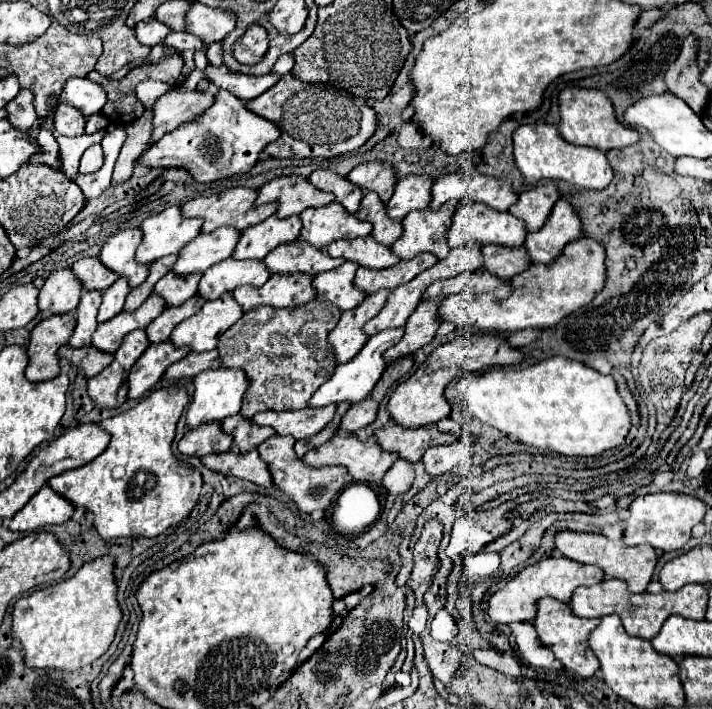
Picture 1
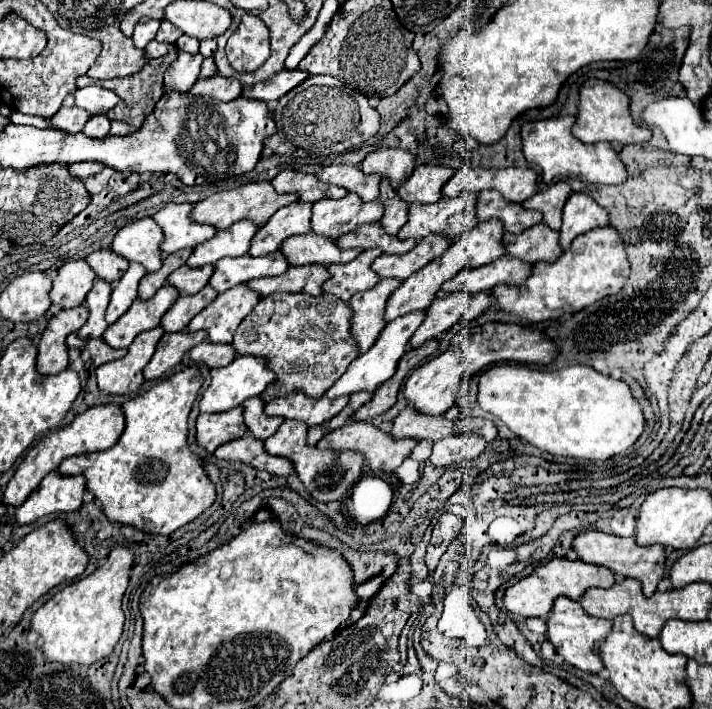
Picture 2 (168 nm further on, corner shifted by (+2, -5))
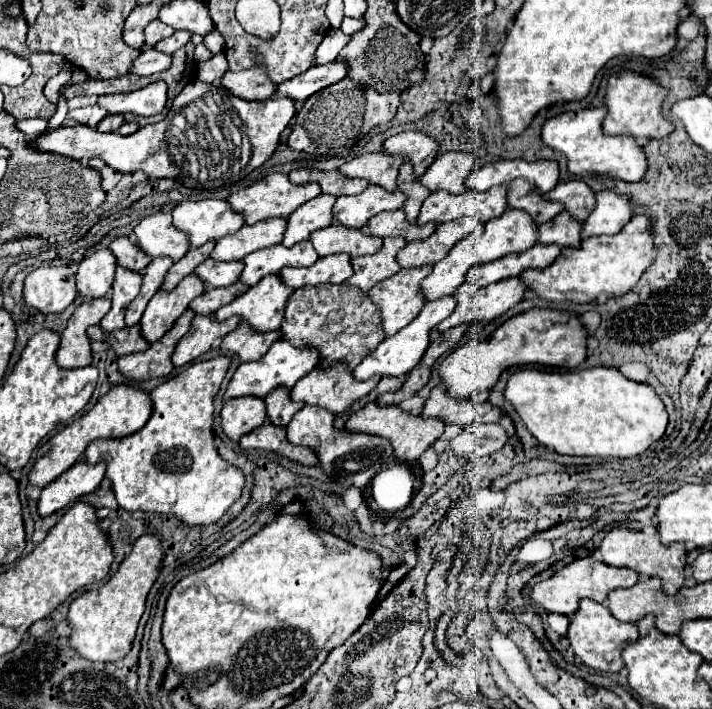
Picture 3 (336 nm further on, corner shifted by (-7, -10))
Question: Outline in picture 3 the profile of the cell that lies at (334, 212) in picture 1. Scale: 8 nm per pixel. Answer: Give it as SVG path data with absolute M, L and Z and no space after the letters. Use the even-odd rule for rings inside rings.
M368 185L360 195L342 195L334 205L334 219L346 227L362 229L378 211L396 211L406 201L402 191L386 191L378 185Z

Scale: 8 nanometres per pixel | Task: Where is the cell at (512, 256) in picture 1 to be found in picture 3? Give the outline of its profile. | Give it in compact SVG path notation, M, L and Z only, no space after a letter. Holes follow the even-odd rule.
M566 211L558 213L550 223L544 223L538 227L540 243L558 243L562 247L580 247L582 223L576 219L570 219Z

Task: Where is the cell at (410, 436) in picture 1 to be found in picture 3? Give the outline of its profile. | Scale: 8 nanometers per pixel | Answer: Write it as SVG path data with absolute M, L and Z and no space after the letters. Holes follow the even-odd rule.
M442 385L434 387L424 411L424 417L440 417L444 423L460 423L462 427L470 423L500 423L506 427L508 435L514 435L514 423L512 419L500 409L490 405L488 401L478 401L478 399L450 399L446 395L446 389Z

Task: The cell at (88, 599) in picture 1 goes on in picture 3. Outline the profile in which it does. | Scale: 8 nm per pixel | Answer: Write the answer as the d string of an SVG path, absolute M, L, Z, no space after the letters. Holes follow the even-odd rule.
M142 535L108 583L100 589L82 593L72 601L68 611L68 623L74 627L70 643L82 657L90 661L118 661L130 651L138 621L146 607L146 597L162 569L162 559L164 547L160 535Z

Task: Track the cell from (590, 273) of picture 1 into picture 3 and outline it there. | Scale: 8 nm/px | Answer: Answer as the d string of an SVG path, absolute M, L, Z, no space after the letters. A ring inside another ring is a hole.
M634 215L620 233L584 239L578 249L564 247L554 265L546 267L546 271L524 271L520 277L538 297L552 299L554 303L594 303L602 297L620 297L638 283L642 273L656 259L652 221L650 215Z

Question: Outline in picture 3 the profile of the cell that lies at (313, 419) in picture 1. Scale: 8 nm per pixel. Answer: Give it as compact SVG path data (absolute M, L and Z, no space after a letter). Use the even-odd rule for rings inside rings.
M332 363L330 367L314 367L310 371L310 375L304 375L294 387L292 387L292 399L294 401L304 401L306 405L320 405L332 413L340 413L344 411L346 407L350 407L356 399L362 399L366 397L376 385L378 385L380 379L368 379L364 383L358 383L354 379L354 373L352 369L348 369L348 363Z

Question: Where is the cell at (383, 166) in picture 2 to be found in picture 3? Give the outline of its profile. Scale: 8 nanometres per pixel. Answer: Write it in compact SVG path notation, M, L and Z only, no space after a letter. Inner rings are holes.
M418 129L402 131L384 141L386 153L404 153L414 165L414 175L420 177L438 157L438 141Z

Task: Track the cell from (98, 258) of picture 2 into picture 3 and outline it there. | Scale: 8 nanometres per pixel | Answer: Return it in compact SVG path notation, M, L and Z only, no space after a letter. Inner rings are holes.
M116 237L110 243L110 251L114 251L120 267L132 271L144 271L146 265L152 261L150 255L142 255L142 249L136 243L132 243L128 237Z

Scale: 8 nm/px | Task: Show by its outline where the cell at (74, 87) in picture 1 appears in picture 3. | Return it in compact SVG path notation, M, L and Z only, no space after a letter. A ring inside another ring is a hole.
M156 81L152 85L146 85L138 91L130 93L112 93L98 97L98 105L104 107L108 113L126 113L132 111L142 117L158 115L166 105L166 83Z

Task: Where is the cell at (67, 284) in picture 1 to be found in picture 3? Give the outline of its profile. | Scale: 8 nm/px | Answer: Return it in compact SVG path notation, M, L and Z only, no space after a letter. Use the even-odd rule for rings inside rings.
M100 249L94 255L86 257L76 273L76 285L80 295L86 299L106 297L112 289L116 267L118 263L110 249Z

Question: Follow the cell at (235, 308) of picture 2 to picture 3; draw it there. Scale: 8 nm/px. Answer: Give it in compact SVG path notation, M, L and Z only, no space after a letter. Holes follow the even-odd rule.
M266 275L250 291L218 309L214 315L218 321L240 315L242 321L250 323L256 331L276 331L284 319L286 301L292 293L294 289L284 287L278 275Z

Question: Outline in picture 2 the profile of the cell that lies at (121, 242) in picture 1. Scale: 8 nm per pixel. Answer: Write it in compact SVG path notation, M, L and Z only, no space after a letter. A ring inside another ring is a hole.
M143 218L121 228L113 238L111 250L127 262L137 262L145 266L147 272L155 272L157 268L161 268L161 240L163 232L153 222L153 218Z

